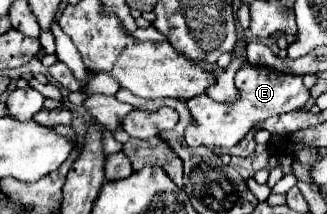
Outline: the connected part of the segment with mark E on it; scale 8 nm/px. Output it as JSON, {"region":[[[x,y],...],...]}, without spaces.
{"region":[[[244,64],[236,72],[234,82],[240,92],[240,98],[236,102],[216,102],[208,96],[196,96],[186,102],[190,116],[192,116],[192,124],[188,124],[188,128],[184,132],[188,146],[206,146],[210,150],[232,148],[258,122],[262,122],[270,116],[298,110],[310,98],[310,92],[308,92],[308,88],[304,88],[300,76],[284,76],[282,72],[270,72],[270,68],[258,68],[252,64]]]}

